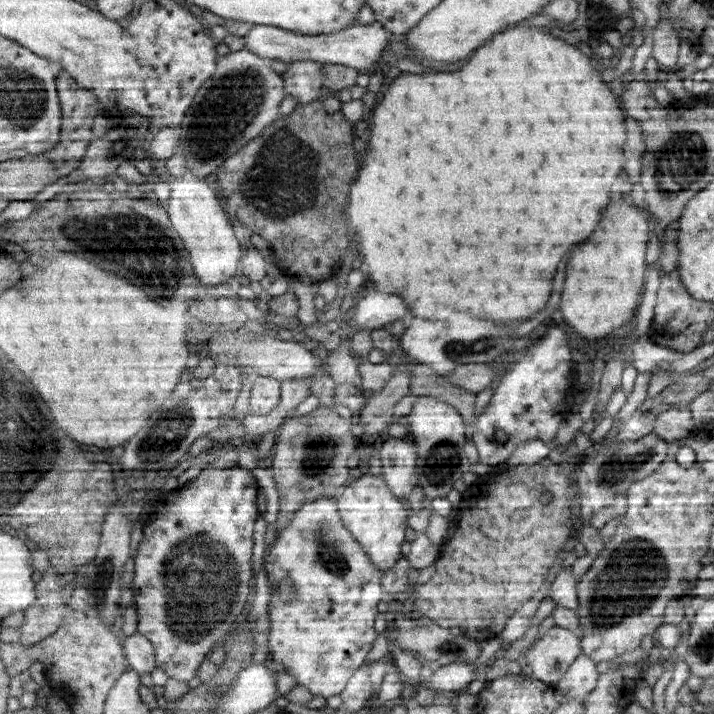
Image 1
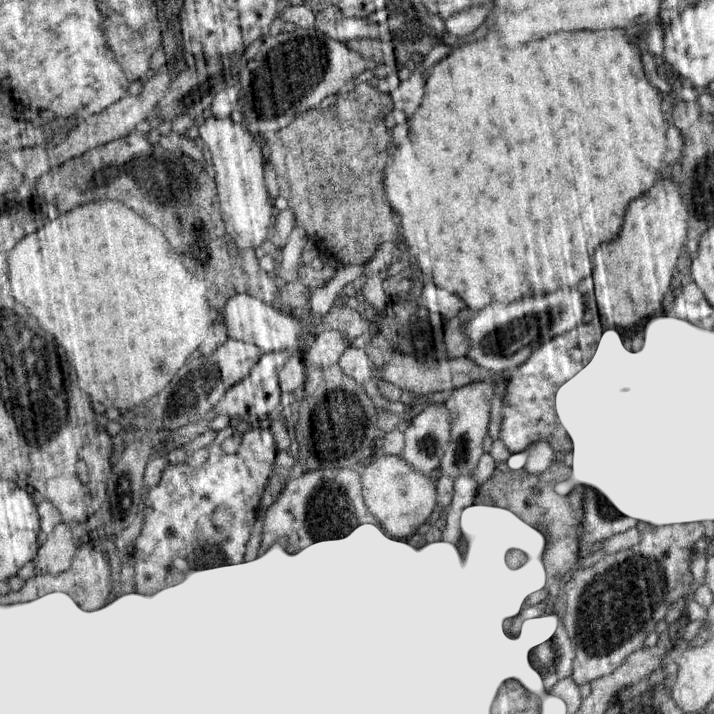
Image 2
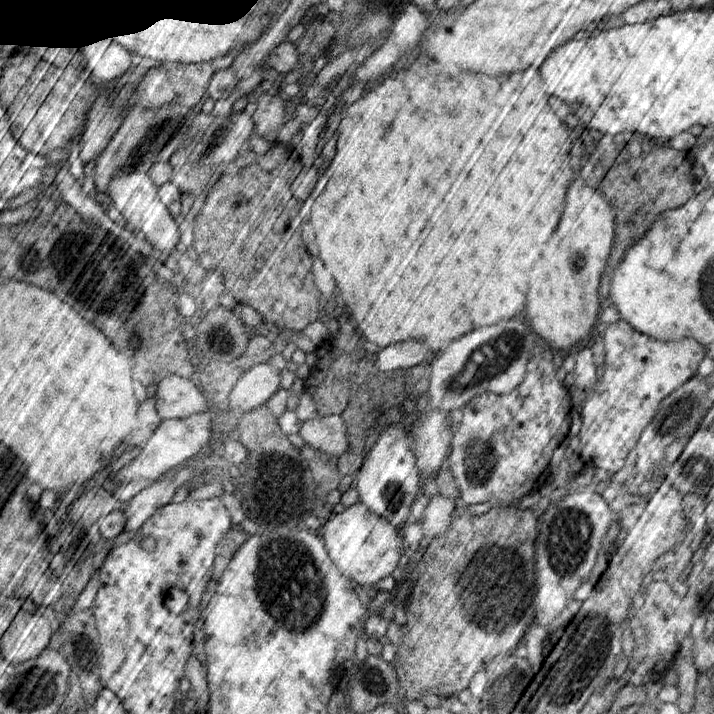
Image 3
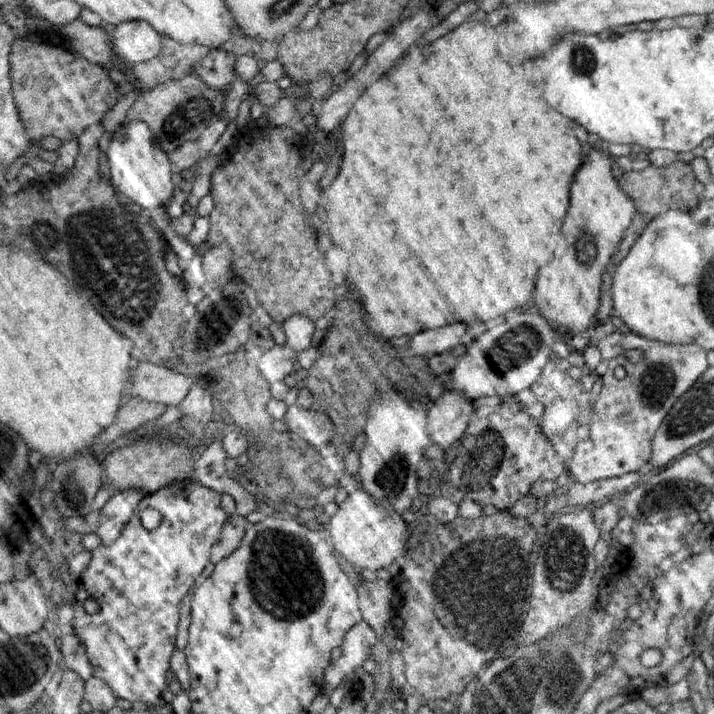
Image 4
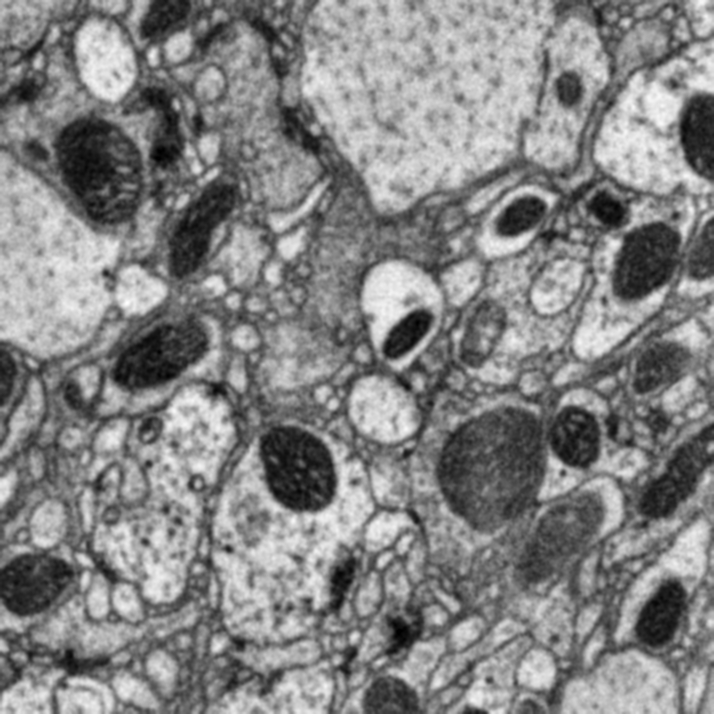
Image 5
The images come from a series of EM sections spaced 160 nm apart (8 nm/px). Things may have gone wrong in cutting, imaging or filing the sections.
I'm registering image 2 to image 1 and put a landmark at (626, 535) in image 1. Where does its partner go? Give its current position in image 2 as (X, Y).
(629, 547)

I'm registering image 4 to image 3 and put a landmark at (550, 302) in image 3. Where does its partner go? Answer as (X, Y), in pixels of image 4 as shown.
(553, 308)

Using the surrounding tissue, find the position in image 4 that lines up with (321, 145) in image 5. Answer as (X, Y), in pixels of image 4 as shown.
(339, 255)

